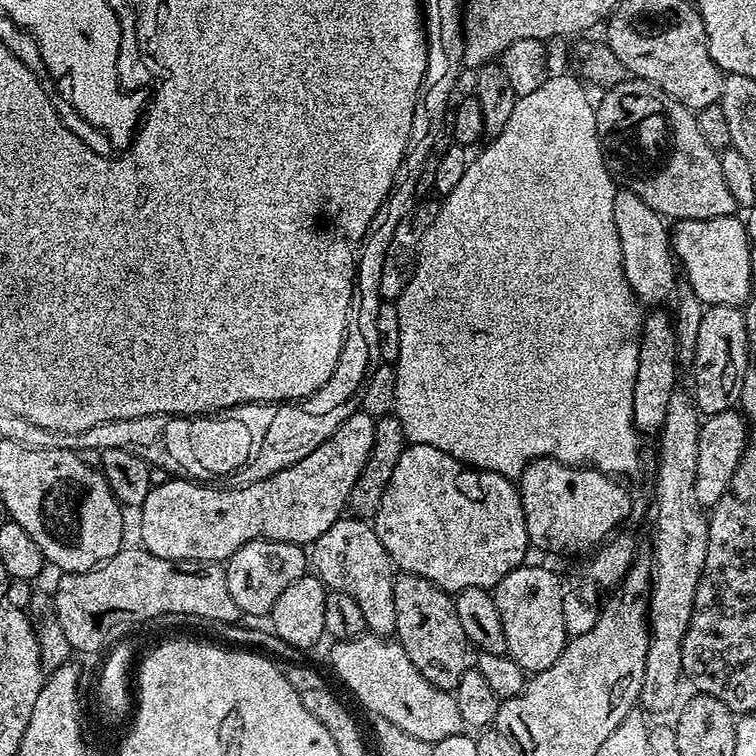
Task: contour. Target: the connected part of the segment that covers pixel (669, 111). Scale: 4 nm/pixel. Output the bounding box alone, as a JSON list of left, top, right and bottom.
[595,78,737,222]

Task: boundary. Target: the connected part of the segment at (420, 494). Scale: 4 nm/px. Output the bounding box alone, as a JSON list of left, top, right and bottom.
[374,444,530,594]

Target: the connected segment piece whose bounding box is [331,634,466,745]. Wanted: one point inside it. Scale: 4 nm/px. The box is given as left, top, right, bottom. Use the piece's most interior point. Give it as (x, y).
(377, 670)

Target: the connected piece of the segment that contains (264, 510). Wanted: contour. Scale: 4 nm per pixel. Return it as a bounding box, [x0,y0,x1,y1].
[138,410,376,562]

